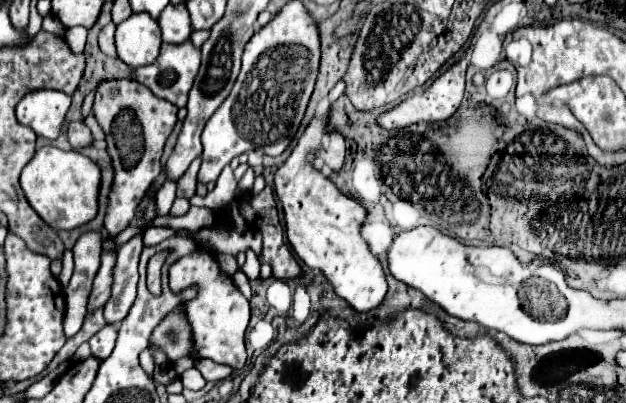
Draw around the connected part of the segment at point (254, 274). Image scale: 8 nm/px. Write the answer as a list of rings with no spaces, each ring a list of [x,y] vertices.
[[[248,249],[246,252],[246,261],[239,267],[250,281],[256,280],[260,277],[260,262],[257,255],[251,250]]]

